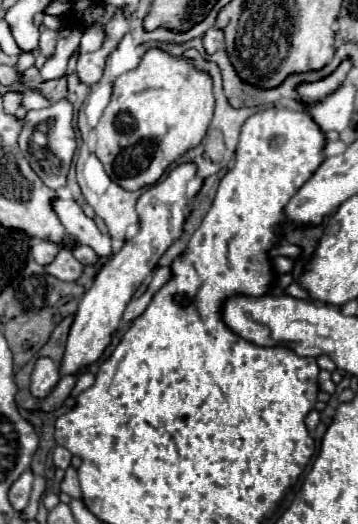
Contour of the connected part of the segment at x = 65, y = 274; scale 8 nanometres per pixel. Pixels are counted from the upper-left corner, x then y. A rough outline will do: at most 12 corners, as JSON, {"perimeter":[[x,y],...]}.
{"perimeter":[[69,249],[45,265],[61,281],[77,281],[83,265]]}

